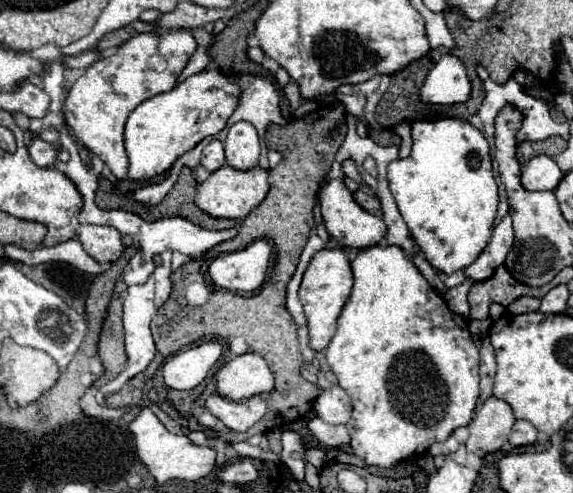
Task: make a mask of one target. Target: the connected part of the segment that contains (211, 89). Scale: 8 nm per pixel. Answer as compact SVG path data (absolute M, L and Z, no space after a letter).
M219 70L199 72L179 82L173 90L157 94L139 104L125 124L125 150L129 156L129 178L149 180L163 174L171 164L199 144L203 138L221 132L239 100L239 78L223 76Z

